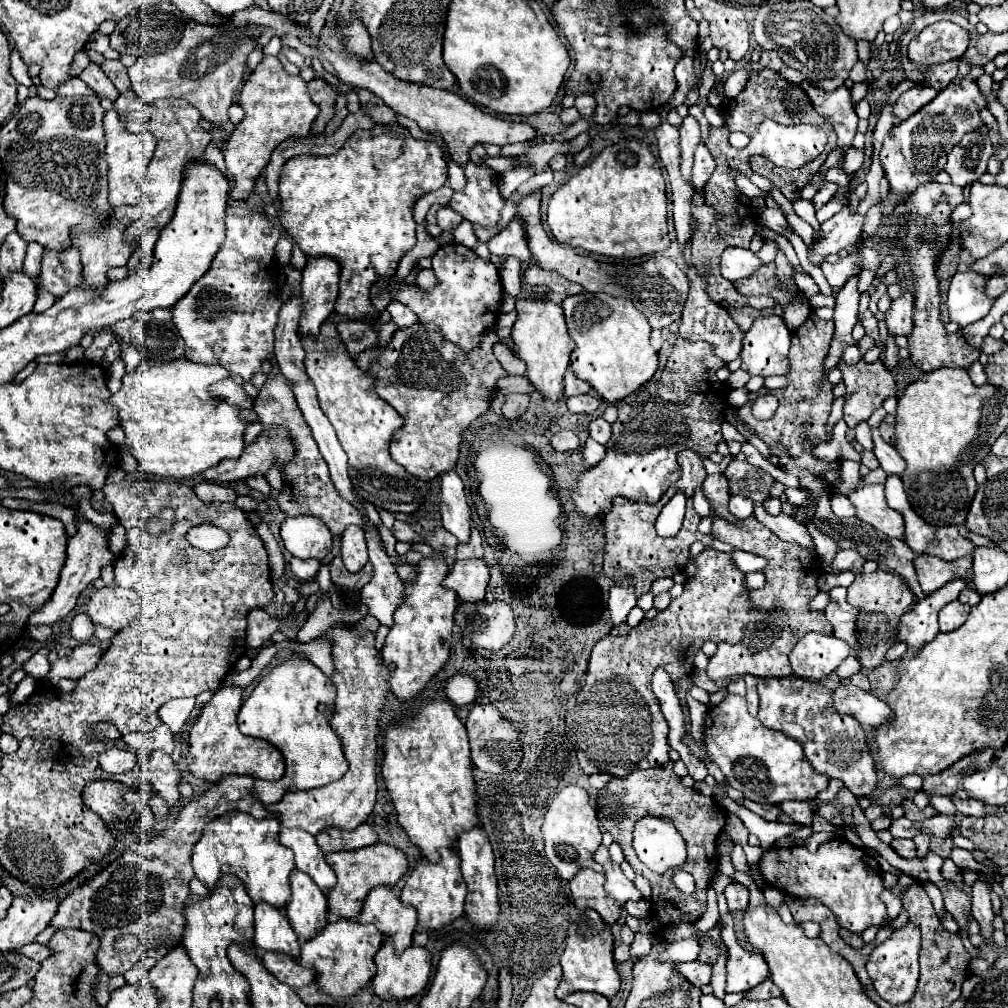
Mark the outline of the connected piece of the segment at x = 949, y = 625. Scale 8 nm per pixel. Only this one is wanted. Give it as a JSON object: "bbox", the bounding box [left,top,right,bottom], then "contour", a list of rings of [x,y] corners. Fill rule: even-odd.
{"bbox":[940,601,970,633],"contour":[[[960,601],[948,603],[946,607],[940,609],[940,631],[942,631],[942,633],[944,633],[944,631],[948,633],[948,631],[958,629],[958,627],[966,621],[968,613],[970,613],[970,607],[968,607],[968,605],[964,605],[964,603],[960,603]]]}

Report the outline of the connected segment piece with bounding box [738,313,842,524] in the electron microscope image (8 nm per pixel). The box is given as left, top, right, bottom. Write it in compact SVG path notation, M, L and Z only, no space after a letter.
M810 313L810 319L802 327L798 327L792 335L792 347L788 353L790 371L786 375L788 387L774 389L774 391L768 391L768 389L758 391L758 393L770 393L778 399L778 409L772 415L772 419L768 419L768 421L756 419L752 415L750 403L744 405L742 409L738 409L744 425L754 429L756 435L768 445L768 449L782 449L782 451L776 451L776 455L780 459L778 467L784 473L792 473L800 479L800 489L808 493L808 503L802 506L784 502L782 512L804 524L808 518L814 517L820 495L830 491L830 481L832 481L832 491L842 483L842 469L840 469L838 459L836 461L820 461L812 455L812 449L818 443L826 441L826 423L828 423L828 415L830 415L830 407L832 407L832 399L834 399L832 385L830 385L830 381L824 379L824 369L822 369L824 367L822 363L828 355L832 337L834 337L834 323L818 319L814 313Z

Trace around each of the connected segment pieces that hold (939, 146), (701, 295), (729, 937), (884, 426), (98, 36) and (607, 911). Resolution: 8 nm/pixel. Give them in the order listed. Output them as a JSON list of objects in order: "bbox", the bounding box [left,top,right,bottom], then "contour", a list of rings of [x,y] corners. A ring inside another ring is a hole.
[{"bbox":[880,77,986,195],"contour":[[[956,77],[936,99],[932,99],[928,105],[924,105],[918,113],[902,121],[900,125],[894,125],[890,133],[884,139],[880,161],[886,173],[886,179],[890,183],[890,189],[898,195],[910,195],[926,181],[932,181],[946,165],[948,151],[964,137],[969,131],[973,131],[982,123],[978,111],[986,107],[986,99],[982,97],[978,85],[970,77]]]},{"bbox":[680,265,744,363],"contour":[[[706,265],[704,273],[692,275],[692,279],[690,279],[690,295],[688,295],[688,299],[684,303],[684,309],[682,309],[680,337],[688,339],[688,341],[706,341],[706,343],[710,343],[712,349],[716,351],[716,355],[720,359],[724,359],[724,363],[730,363],[740,355],[744,333],[734,325],[728,311],[708,297],[706,287],[704,287],[704,275],[708,275],[708,273],[710,273],[710,267]]]},{"bbox":[718,893,768,993],"contour":[[[722,893],[718,895],[718,909],[720,909],[720,919],[724,923],[722,941],[728,945],[726,993],[750,991],[768,977],[768,965],[760,953],[750,953],[738,945],[734,935],[734,925],[732,925],[732,913],[728,911]]]},{"bbox":[878,413,894,445],"contour":[[[888,413],[878,429],[880,429],[880,435],[884,437],[884,441],[888,441],[888,443],[894,445],[894,415]]]},{"bbox":[86,31,120,59],"contour":[[[94,31],[94,33],[90,35],[90,39],[88,39],[88,43],[86,43],[86,49],[94,49],[94,51],[102,53],[106,59],[118,59],[118,57],[120,57],[120,53],[110,47],[108,35],[104,35],[104,33],[100,33],[100,31]]]},{"bbox":[570,869,622,923],"contour":[[[580,869],[574,879],[570,881],[570,891],[578,909],[594,909],[606,923],[614,923],[622,909],[620,905],[610,899],[604,891],[604,875],[596,873],[594,869]]]}]

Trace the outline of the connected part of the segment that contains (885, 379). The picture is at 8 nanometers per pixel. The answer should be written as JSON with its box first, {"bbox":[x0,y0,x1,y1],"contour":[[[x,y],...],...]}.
{"bbox":[838,357,896,427],"contour":[[[862,357],[858,363],[848,365],[840,359],[838,369],[842,371],[842,379],[846,383],[844,421],[848,427],[856,427],[860,421],[866,421],[886,397],[896,395],[894,377],[882,361],[866,363]]]}

